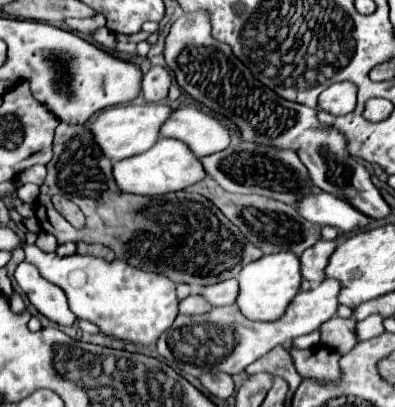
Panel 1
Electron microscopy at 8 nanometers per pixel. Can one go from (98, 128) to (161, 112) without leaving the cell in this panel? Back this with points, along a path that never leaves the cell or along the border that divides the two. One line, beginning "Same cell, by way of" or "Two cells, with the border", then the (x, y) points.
Same cell, by way of (110, 131)

